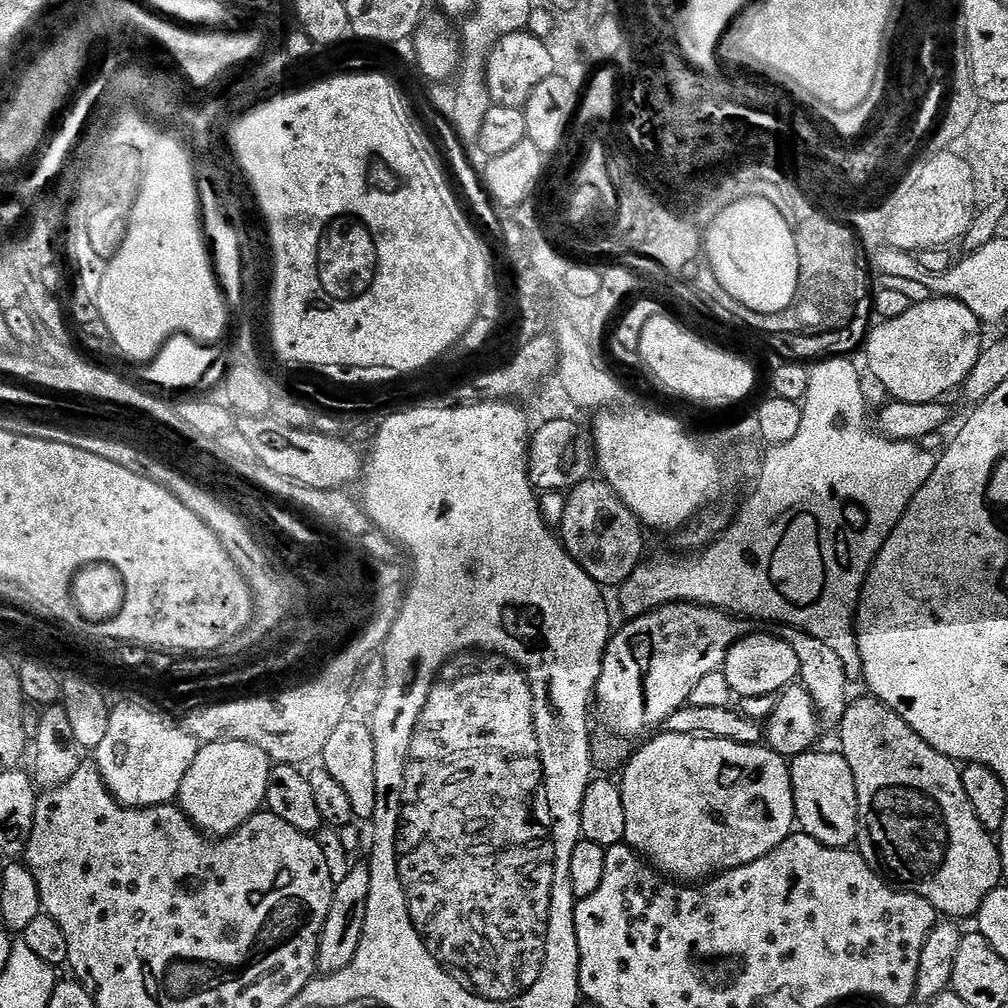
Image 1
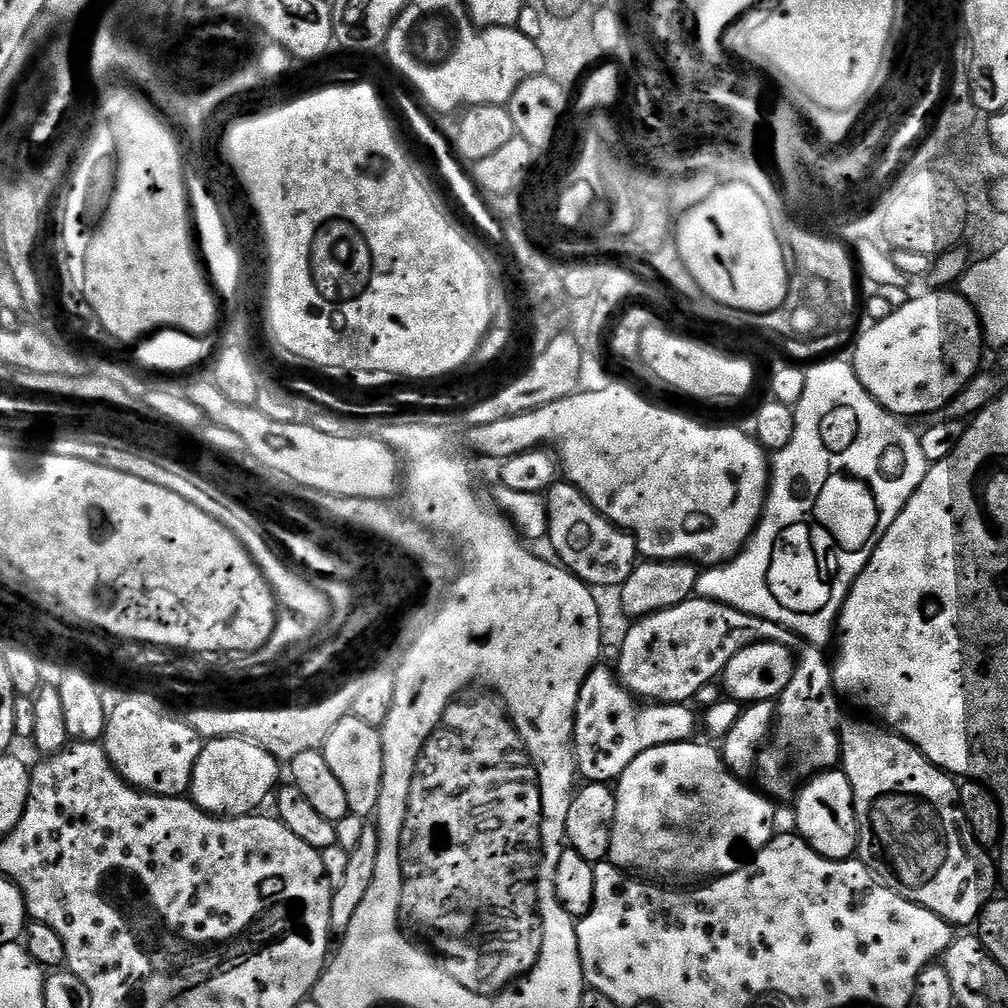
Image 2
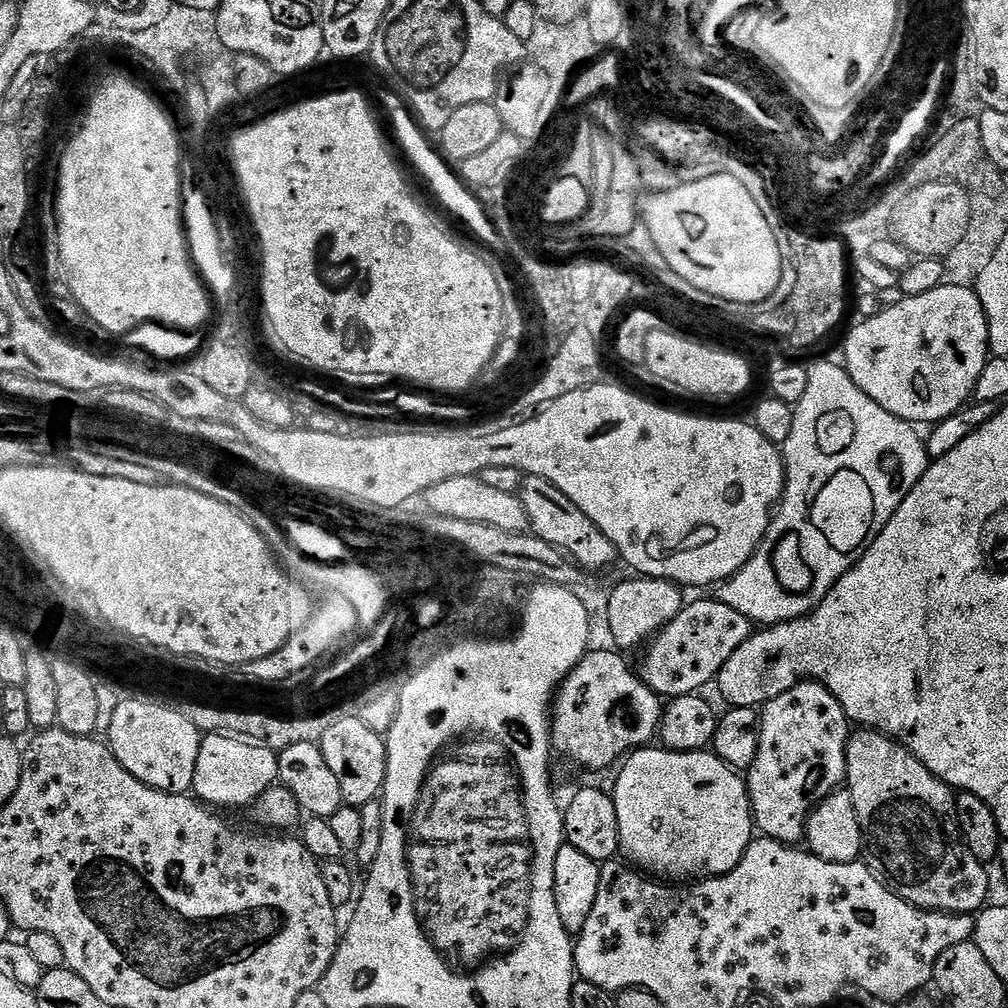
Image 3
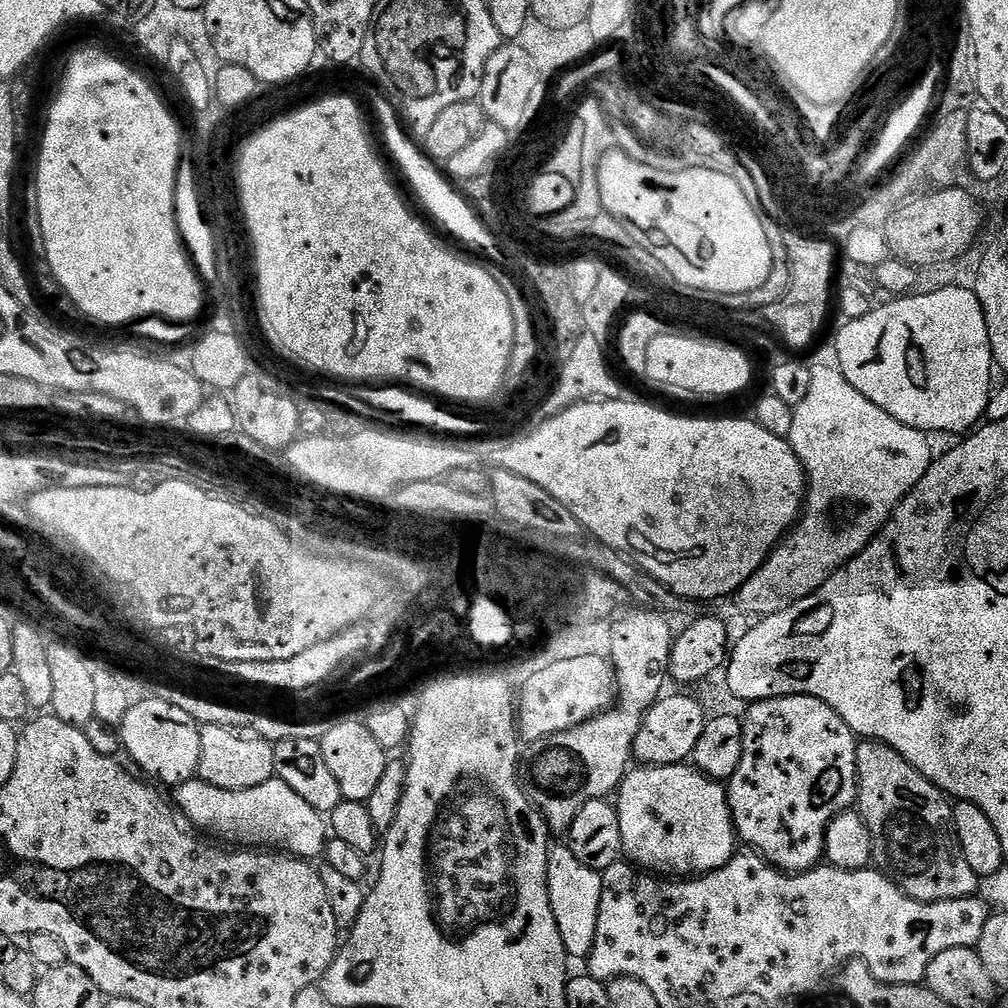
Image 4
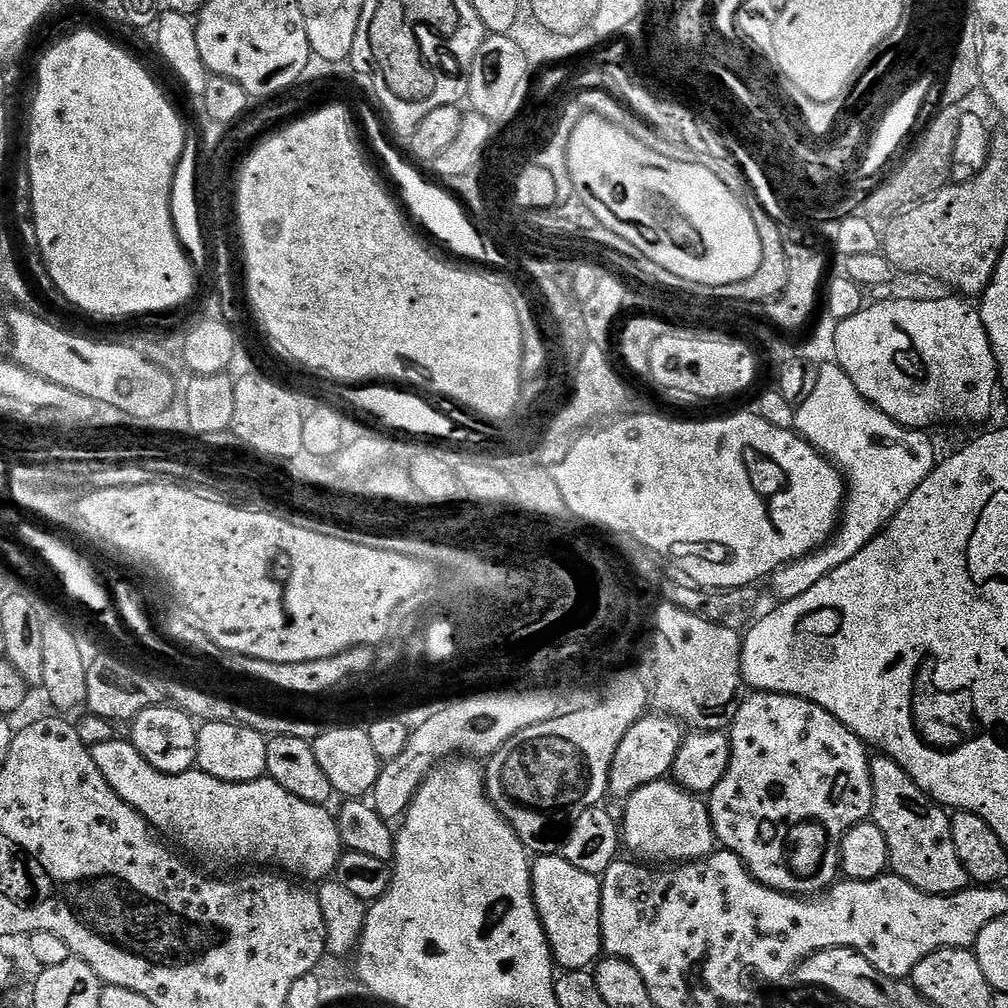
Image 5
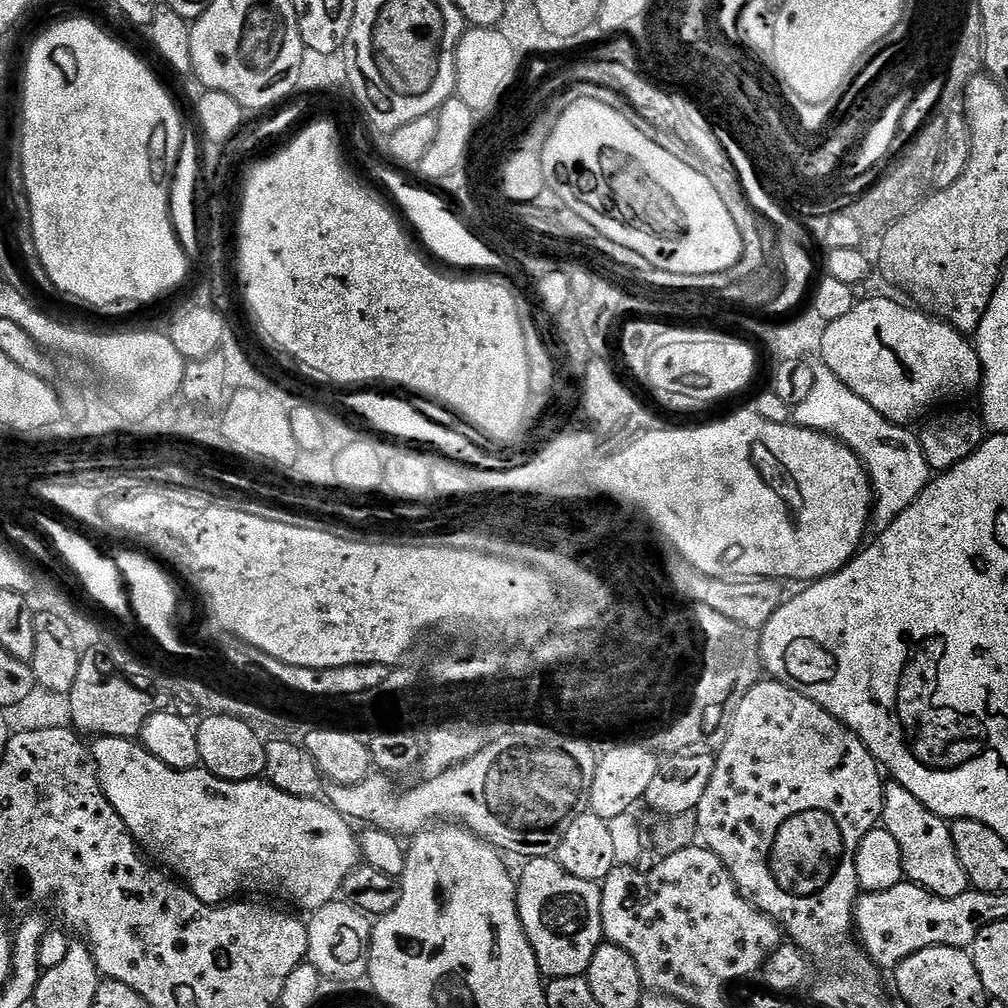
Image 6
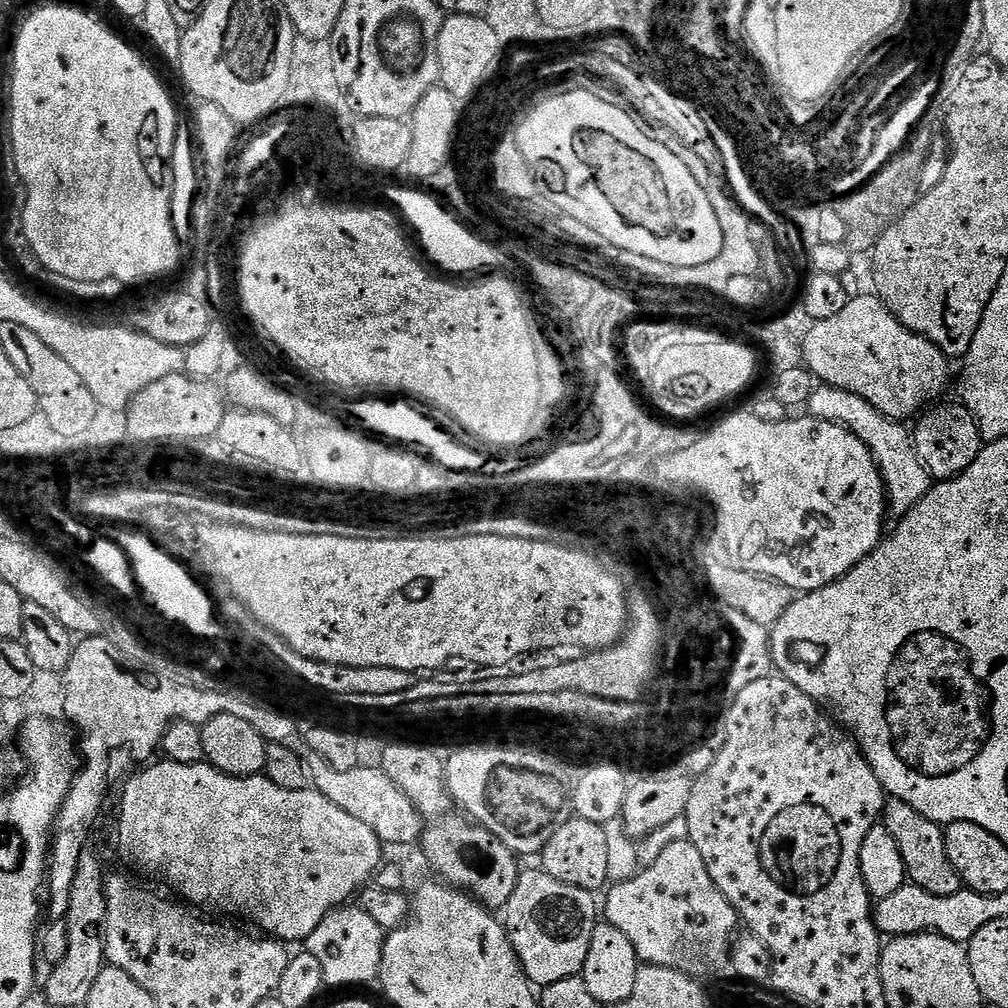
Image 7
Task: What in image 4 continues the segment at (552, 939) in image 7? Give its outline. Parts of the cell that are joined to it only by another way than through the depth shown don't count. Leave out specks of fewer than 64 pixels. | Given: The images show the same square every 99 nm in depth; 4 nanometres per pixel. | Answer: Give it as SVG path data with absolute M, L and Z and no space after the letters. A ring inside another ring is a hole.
M566 846L553 847L548 853L548 893L550 910L554 910L554 922L558 922L558 934L562 934L562 946L573 961L583 961L592 953L594 934L598 930L598 906L602 902L603 875L590 866L582 866L578 858Z

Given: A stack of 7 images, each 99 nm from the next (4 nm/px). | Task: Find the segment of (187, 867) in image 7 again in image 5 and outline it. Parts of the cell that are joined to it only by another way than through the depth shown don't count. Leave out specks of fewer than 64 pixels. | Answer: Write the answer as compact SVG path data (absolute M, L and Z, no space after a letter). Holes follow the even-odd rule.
M131 739L104 740L91 745L92 757L102 770L102 778L110 782L114 794L125 800L157 833L173 836L185 853L193 852L208 864L277 864L289 877L324 882L335 873L342 855L342 845L335 815L327 807L302 802L294 794L282 790L271 778L251 780L245 784L231 784L210 774L193 770L182 774L160 772L132 745Z

